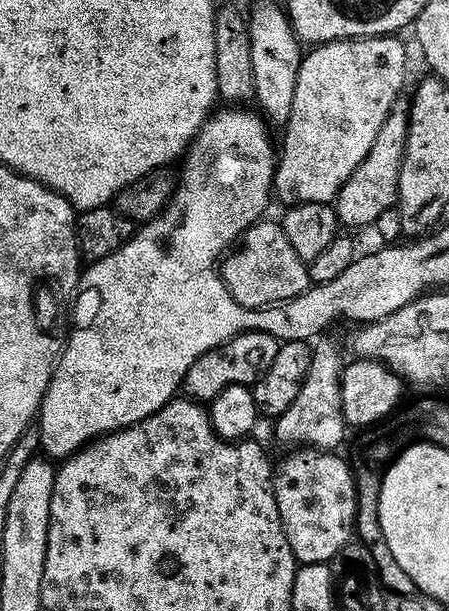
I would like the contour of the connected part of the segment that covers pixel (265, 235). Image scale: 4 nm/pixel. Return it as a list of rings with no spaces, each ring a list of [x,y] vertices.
[[[258,220],[246,228],[239,241],[220,259],[219,273],[230,296],[241,306],[262,309],[309,289],[309,272],[291,248],[283,230],[276,221]]]

